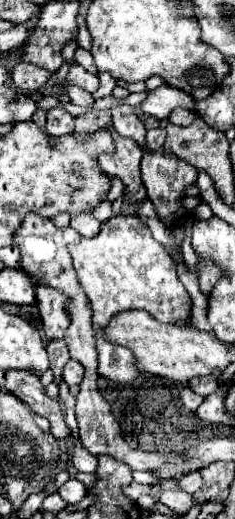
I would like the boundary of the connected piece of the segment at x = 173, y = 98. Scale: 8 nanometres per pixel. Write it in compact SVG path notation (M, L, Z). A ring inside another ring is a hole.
M161 85L155 91L149 91L149 97L143 101L143 111L147 111L147 115L163 121L171 115L173 109L183 107L189 111L195 111L195 101L189 93L179 91L171 85Z

